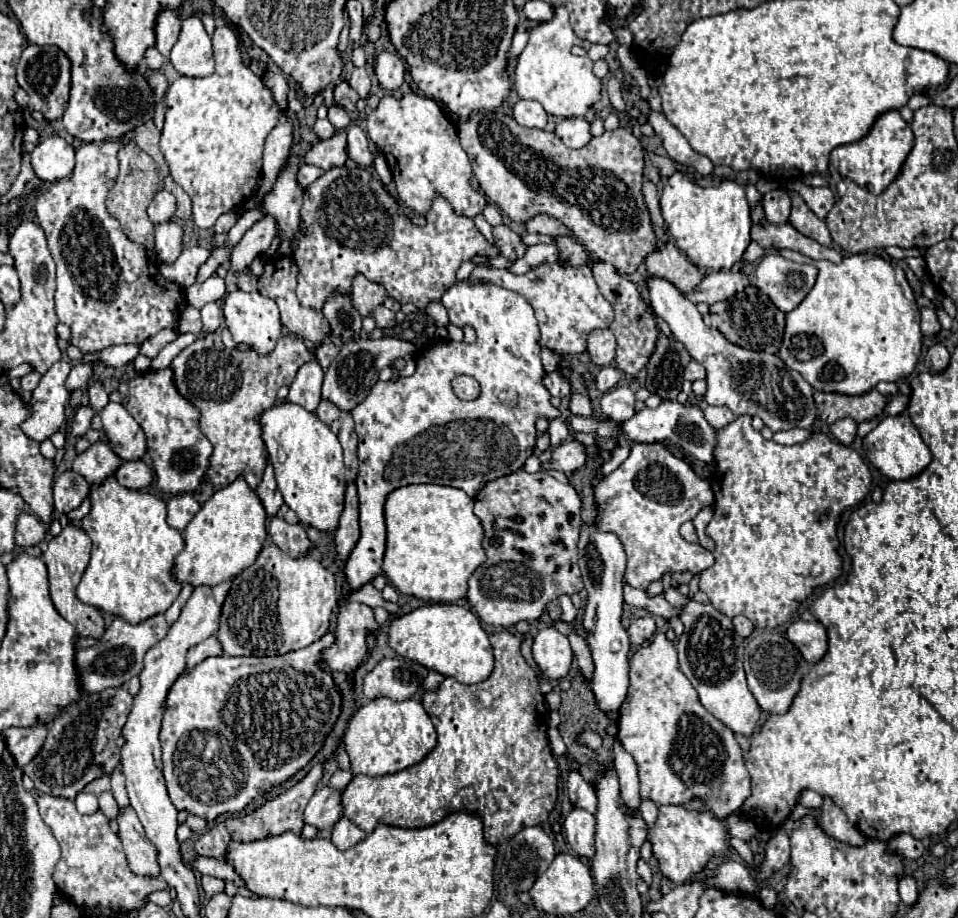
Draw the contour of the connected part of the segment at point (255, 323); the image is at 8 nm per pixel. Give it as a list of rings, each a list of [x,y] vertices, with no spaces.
[[[235,289],[235,291],[227,293],[225,305],[223,305],[223,315],[225,315],[227,329],[231,331],[235,343],[247,343],[257,353],[263,353],[263,355],[269,353],[275,347],[277,339],[281,337],[281,321],[279,321],[279,309],[277,309],[275,301],[271,301],[269,297],[263,297],[257,291],[245,293],[241,289]]]

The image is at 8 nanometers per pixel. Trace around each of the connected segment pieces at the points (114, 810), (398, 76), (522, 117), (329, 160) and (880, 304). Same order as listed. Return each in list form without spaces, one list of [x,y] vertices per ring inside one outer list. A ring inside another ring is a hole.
[[[105,791],[99,795],[99,811],[107,817],[107,819],[115,819],[119,815],[119,805],[113,797],[111,791]]]
[[[381,53],[375,59],[375,75],[377,75],[381,89],[387,89],[387,91],[401,89],[403,75],[405,75],[401,57],[397,53]]]
[[[517,101],[513,107],[513,119],[523,127],[543,129],[547,125],[547,113],[537,101]]]
[[[337,131],[331,139],[319,141],[305,155],[305,163],[313,163],[325,171],[329,171],[331,167],[343,167],[345,161],[347,161],[347,133],[345,131]]]
[[[871,253],[847,255],[839,265],[831,261],[811,263],[819,269],[817,283],[809,295],[787,313],[785,335],[779,347],[779,357],[785,365],[799,371],[815,391],[843,395],[865,395],[879,381],[909,377],[921,355],[921,329],[919,307],[915,305],[913,289],[909,287],[903,269]]]

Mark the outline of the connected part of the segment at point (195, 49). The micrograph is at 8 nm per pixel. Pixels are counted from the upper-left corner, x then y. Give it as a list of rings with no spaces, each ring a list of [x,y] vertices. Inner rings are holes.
[[[197,15],[183,21],[179,41],[173,45],[169,59],[179,75],[207,77],[213,73],[211,37]]]

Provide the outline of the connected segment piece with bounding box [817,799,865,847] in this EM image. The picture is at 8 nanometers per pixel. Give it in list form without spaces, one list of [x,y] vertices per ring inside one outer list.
[[[831,799],[823,801],[821,815],[817,821],[819,821],[817,825],[823,829],[823,833],[833,837],[835,841],[847,843],[851,847],[863,847],[865,845],[865,837],[847,821],[845,813]]]

